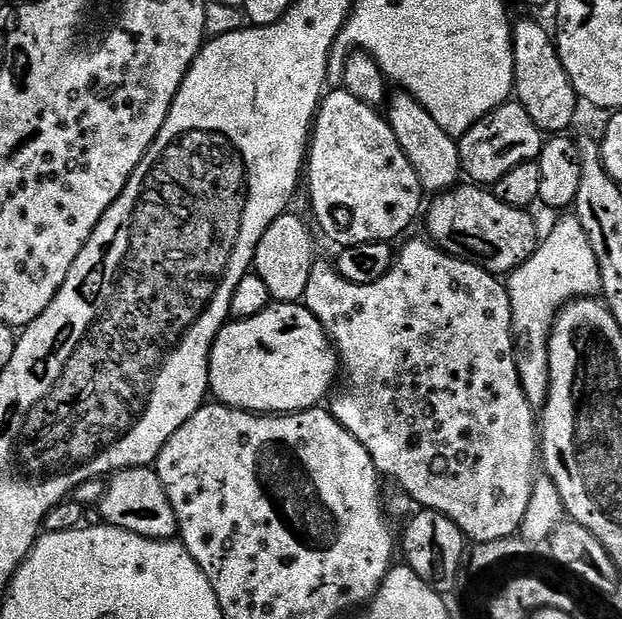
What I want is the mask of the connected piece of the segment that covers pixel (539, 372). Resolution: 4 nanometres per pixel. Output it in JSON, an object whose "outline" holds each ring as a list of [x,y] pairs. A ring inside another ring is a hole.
{"outline":[[[572,213],[561,215],[564,216],[553,225],[552,232],[545,239],[543,236],[539,240],[536,252],[523,265],[511,272],[506,279],[508,296],[512,306],[512,344],[516,350],[516,364],[522,381],[522,389],[533,409],[543,408],[548,396],[550,365],[544,366],[544,353],[548,350],[548,338],[552,332],[552,322],[556,320],[556,314],[564,304],[571,303],[573,299],[586,299],[601,294],[598,259],[587,239],[582,221]]]}

